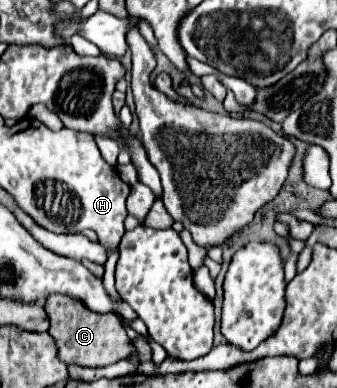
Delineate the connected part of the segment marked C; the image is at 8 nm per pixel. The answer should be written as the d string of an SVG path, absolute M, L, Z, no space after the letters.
M53 294L45 302L45 310L51 320L49 334L55 338L59 346L59 358L67 364L79 364L79 366L109 366L119 360L127 360L131 356L137 356L137 350L133 342L129 340L125 328L121 326L119 318L115 314L99 314L91 312L89 308L83 308L79 300L71 300L71 296Z

